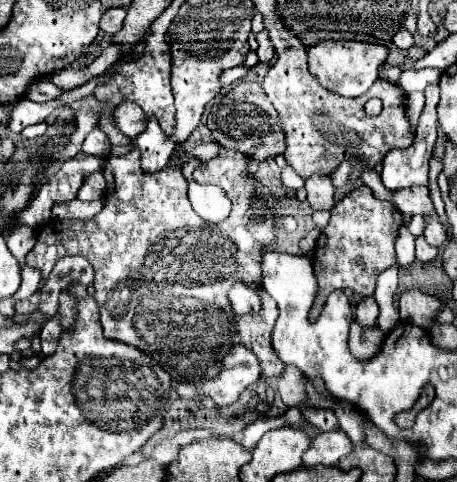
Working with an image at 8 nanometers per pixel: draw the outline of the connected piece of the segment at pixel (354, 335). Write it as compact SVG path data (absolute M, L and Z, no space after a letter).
M357 322L351 324L349 334L349 350L357 360L369 360L379 354L385 334L373 326L373 328L361 328Z

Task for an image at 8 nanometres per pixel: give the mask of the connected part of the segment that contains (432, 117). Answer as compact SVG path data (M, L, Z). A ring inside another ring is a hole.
M431 84L425 88L425 108L419 116L417 138L407 150L391 150L383 160L381 180L389 190L399 190L405 186L427 186L427 170L433 154L433 146L437 140L437 104L439 104L439 84Z

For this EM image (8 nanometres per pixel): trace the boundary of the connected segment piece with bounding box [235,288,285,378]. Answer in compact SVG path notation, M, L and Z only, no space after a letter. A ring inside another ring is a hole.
M257 288L261 296L261 310L257 314L245 314L237 318L235 328L239 342L253 350L261 362L261 374L265 378L275 378L283 372L285 364L277 358L273 346L271 346L271 332L275 326L275 318L279 316L275 300L265 294L263 288Z

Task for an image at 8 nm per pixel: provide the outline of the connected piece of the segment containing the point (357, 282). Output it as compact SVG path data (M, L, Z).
M363 185L346 195L330 211L329 224L317 240L313 254L313 270L319 284L319 296L329 296L333 290L353 290L361 298L375 294L377 276L395 266L395 238L403 226L403 214L391 202L375 198Z

